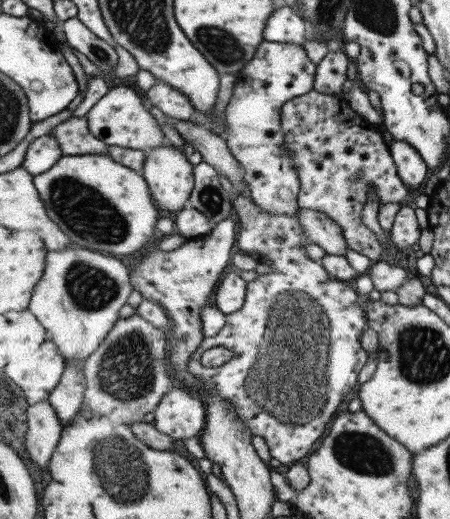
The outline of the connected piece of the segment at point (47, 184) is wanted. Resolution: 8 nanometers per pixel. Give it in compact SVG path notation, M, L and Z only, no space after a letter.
M109 154L63 155L51 170L34 175L37 190L48 210L49 218L69 234L77 247L99 252L113 252L113 256L133 256L131 252L145 250L151 242L159 239L157 224L157 206L143 174L117 162Z

